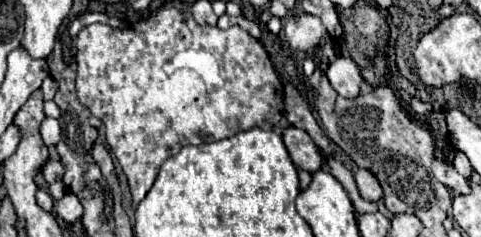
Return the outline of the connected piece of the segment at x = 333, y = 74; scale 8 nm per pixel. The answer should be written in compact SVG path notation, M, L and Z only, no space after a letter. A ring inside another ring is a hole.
M339 56L335 62L329 64L325 74L339 96L343 96L343 98L357 98L359 96L363 76L361 76L359 66L351 58Z

